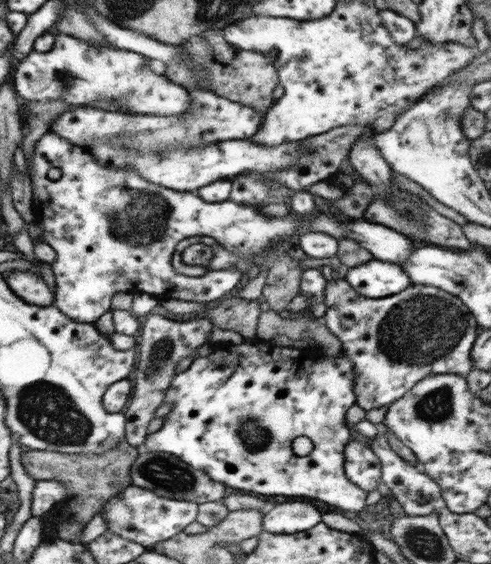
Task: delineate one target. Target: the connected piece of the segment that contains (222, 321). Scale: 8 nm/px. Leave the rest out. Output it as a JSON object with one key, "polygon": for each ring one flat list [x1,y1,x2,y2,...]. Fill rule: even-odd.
{"polygon":[[233,297,221,301,218,305,184,300,162,299,162,307,176,315,197,315,208,318,215,328,237,331,245,339,255,339,257,335,260,306,257,300,248,301]]}

